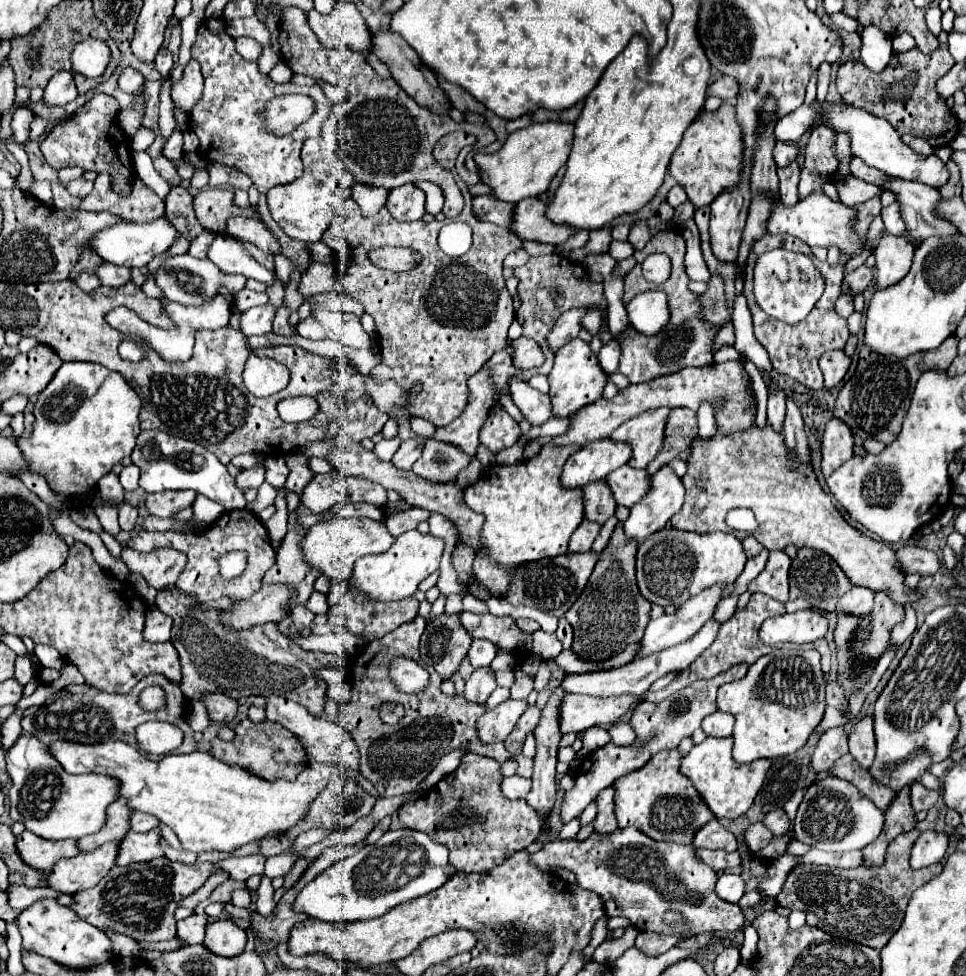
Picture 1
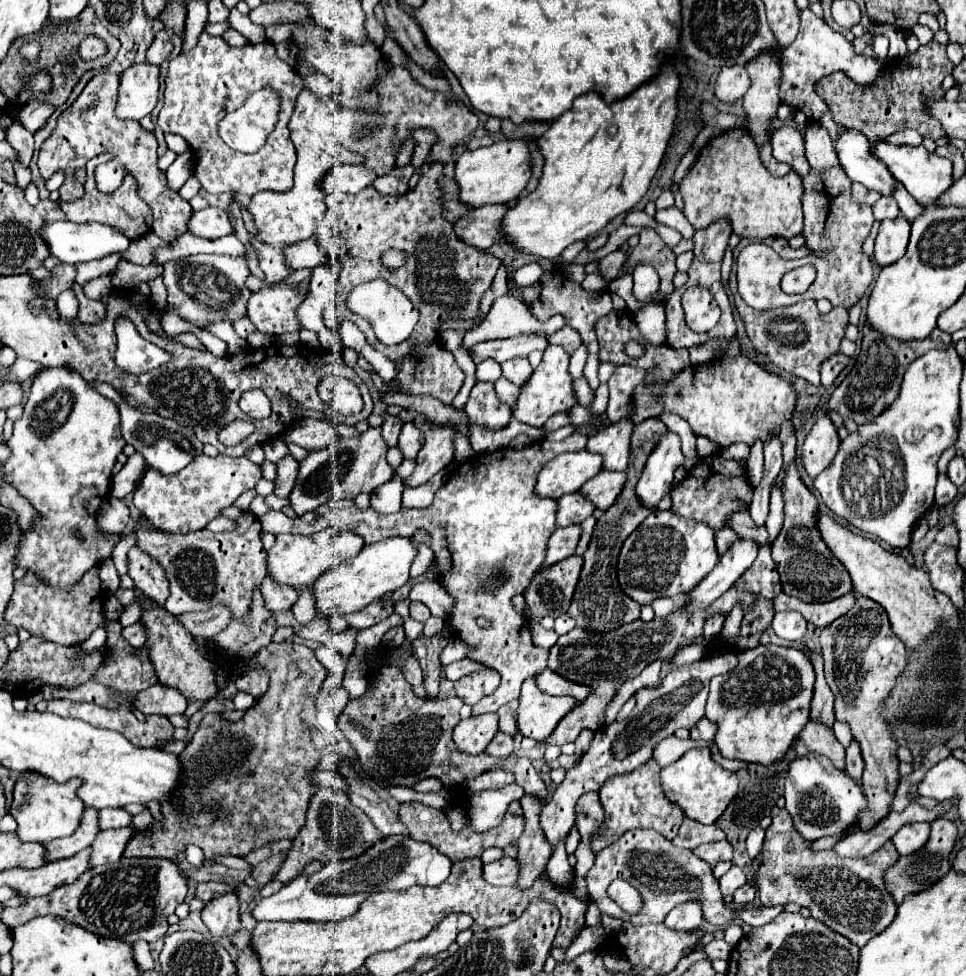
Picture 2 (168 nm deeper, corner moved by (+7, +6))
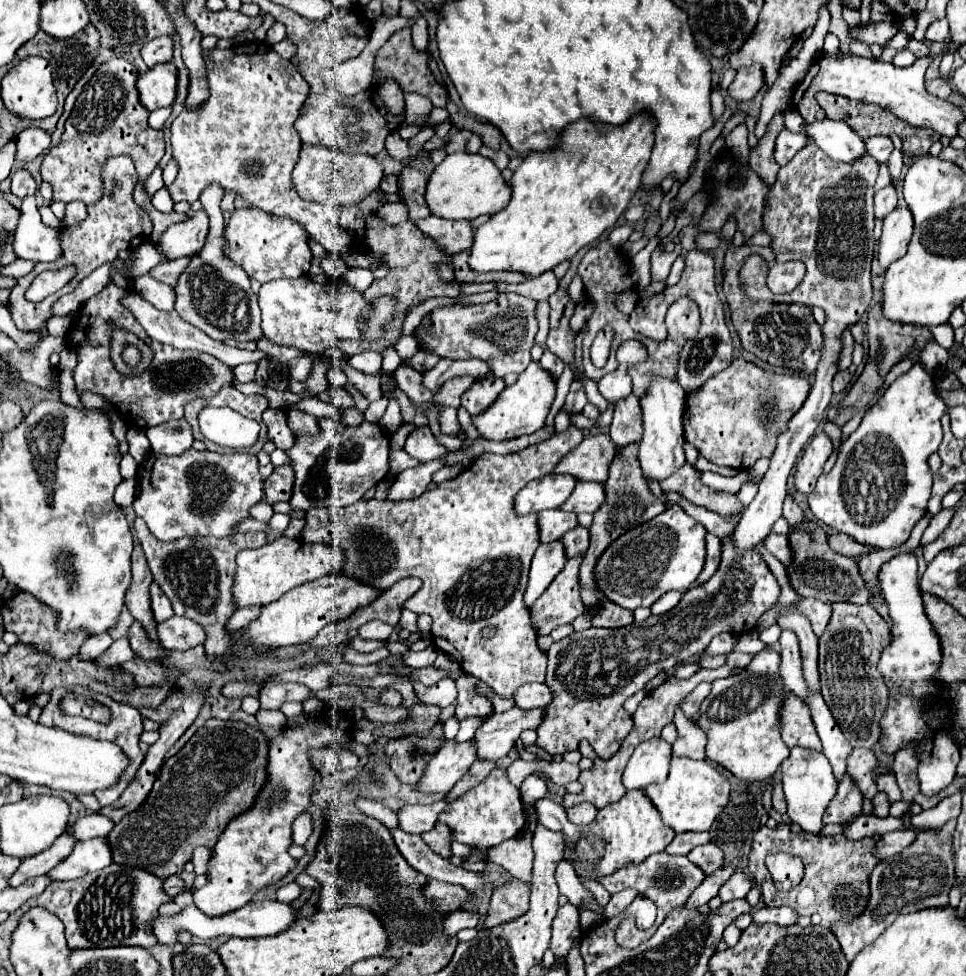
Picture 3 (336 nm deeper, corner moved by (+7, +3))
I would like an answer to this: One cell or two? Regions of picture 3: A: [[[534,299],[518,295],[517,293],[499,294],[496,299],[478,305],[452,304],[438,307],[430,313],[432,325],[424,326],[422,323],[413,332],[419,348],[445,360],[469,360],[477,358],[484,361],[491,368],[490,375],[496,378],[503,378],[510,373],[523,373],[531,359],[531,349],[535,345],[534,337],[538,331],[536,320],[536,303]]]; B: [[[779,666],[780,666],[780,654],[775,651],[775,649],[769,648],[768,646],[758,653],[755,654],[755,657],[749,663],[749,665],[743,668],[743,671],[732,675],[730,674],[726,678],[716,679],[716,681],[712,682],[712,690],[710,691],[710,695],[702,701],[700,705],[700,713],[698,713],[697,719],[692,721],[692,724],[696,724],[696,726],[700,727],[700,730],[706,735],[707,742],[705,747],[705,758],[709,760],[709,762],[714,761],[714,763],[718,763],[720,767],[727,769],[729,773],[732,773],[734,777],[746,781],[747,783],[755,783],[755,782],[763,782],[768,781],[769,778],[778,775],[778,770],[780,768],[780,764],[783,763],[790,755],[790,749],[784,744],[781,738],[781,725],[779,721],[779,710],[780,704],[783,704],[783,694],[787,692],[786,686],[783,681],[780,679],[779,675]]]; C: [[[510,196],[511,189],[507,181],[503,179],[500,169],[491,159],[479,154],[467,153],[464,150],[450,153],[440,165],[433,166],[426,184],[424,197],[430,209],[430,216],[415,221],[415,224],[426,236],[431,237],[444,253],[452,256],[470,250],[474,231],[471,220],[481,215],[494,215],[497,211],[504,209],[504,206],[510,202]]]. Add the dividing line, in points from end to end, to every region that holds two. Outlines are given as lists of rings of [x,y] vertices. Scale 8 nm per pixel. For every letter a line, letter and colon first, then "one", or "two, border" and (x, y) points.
A: one
B: one
C: two, border (430, 214), (450, 220), (470, 220)

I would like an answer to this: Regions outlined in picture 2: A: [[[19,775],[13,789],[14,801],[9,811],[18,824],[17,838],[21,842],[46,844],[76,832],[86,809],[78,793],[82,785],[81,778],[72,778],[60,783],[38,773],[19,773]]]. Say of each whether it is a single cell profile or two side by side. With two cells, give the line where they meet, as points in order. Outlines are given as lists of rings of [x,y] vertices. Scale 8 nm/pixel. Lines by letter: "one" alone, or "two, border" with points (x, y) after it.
A: one

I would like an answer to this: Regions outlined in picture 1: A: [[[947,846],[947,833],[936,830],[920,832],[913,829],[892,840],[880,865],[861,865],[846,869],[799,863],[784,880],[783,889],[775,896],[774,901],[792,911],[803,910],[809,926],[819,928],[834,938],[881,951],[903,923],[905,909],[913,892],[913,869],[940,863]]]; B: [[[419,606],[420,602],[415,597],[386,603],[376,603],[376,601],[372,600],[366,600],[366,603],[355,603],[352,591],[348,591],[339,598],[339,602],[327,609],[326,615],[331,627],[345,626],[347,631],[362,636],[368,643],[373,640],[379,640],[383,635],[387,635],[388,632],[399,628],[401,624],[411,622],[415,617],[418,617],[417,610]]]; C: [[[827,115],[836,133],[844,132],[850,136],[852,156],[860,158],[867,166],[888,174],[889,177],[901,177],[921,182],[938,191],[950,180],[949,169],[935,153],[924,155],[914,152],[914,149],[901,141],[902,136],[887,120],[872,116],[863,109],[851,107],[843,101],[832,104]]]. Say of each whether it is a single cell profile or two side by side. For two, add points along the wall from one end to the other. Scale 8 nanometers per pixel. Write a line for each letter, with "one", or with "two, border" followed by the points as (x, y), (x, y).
A: two, border (920, 832), (912, 843), (909, 852), (909, 863), (914, 868)
B: one
C: one

